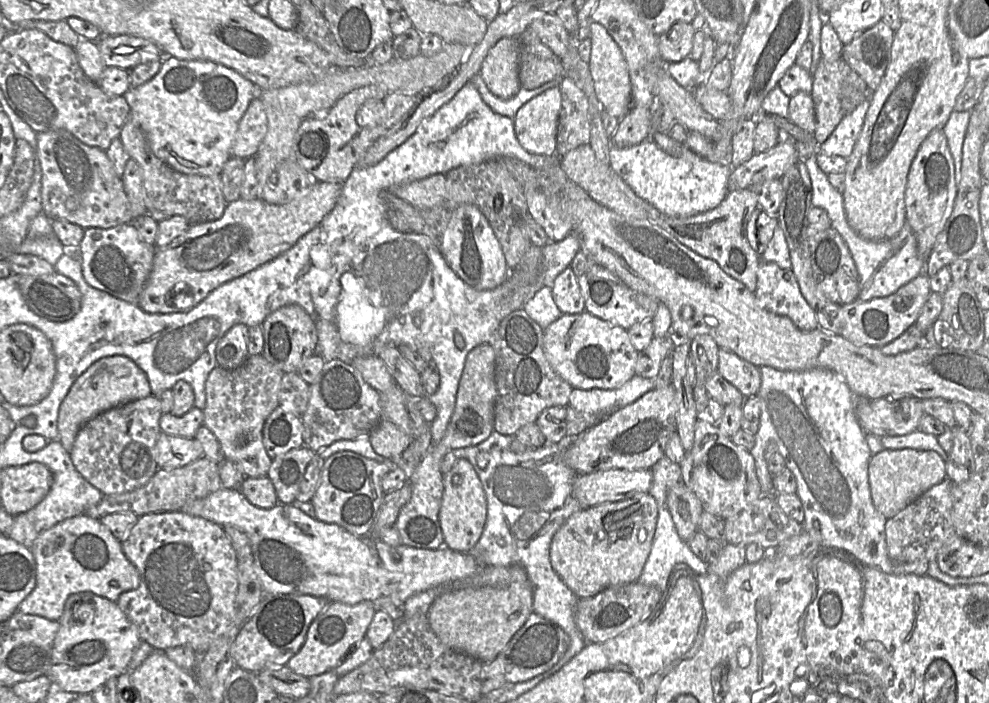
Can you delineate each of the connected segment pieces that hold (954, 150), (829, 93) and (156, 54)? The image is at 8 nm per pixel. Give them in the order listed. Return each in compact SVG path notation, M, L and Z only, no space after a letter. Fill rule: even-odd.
M956 111L950 115L948 121L943 126L948 146L955 166L955 180L957 188L961 180L962 148L970 120L971 111Z
M822 58L812 72L811 96L816 111L813 139L818 145L831 135L845 116L841 102L841 87L842 81L851 70L843 58L835 62L828 62Z
M101 36L95 42L105 67L129 71L146 60L165 57L154 42L137 36Z

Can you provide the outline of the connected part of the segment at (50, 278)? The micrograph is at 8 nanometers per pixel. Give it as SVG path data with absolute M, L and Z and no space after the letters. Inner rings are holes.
M53 274L16 275L18 289L29 309L51 322L65 322L80 310L82 295L66 276Z

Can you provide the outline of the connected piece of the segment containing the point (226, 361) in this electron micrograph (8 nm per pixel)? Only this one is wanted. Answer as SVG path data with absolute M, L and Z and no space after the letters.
M236 324L227 331L216 347L219 367L231 370L244 363L249 356L248 332L249 327L245 324Z

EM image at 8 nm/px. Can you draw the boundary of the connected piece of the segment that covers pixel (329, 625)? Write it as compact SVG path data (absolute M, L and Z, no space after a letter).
M368 600L355 605L341 602L329 603L310 625L303 646L288 661L287 667L296 674L308 678L335 669L366 637L366 632L376 610L376 603Z

